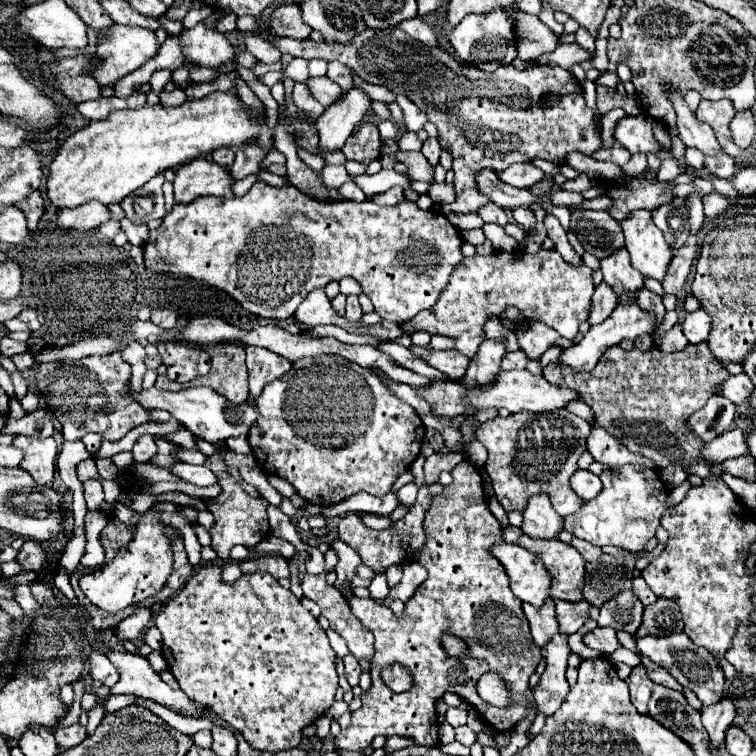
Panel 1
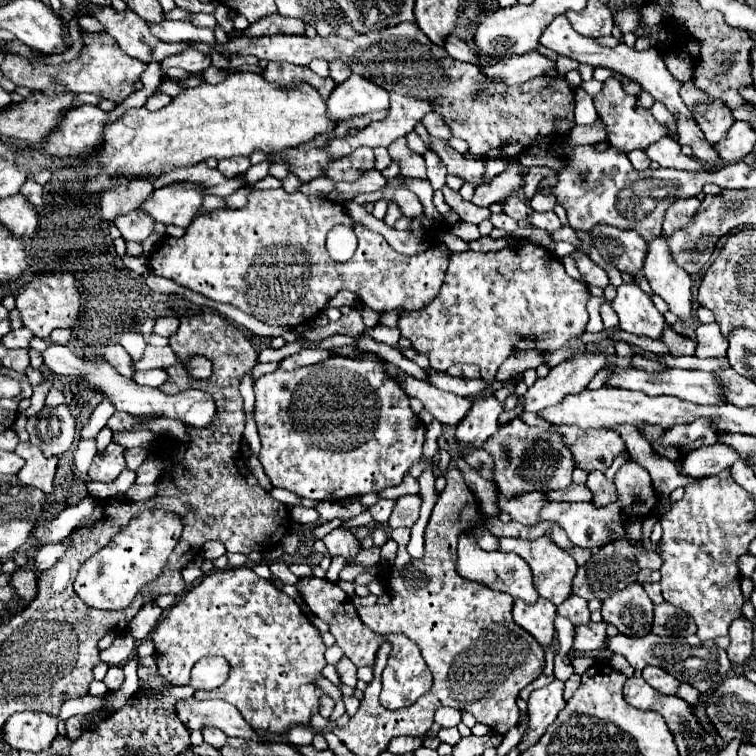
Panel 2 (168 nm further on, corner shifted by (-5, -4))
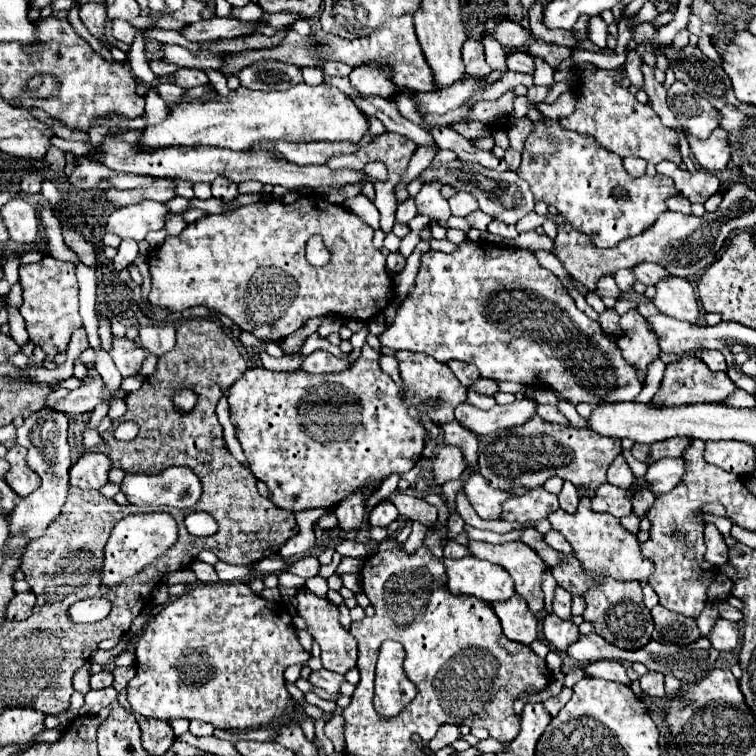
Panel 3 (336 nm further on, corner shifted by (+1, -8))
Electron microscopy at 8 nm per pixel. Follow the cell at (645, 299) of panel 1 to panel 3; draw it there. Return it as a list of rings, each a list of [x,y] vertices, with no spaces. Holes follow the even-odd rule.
[[[681,358],[675,364],[667,364],[659,392],[653,396],[653,406],[683,406],[683,404],[713,404],[725,400],[735,390],[735,384],[725,372],[711,372],[697,358]]]

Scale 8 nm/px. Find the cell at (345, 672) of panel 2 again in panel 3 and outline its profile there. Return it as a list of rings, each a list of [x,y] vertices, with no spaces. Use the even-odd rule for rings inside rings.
[[[321,668],[321,670],[317,670],[317,672],[311,672],[311,676],[307,678],[313,686],[319,686],[319,688],[323,688],[325,692],[329,692],[329,694],[337,694],[339,692],[339,686],[341,686],[341,682],[345,680],[343,676],[337,676],[337,672],[329,672],[329,670],[325,670],[325,668]]]

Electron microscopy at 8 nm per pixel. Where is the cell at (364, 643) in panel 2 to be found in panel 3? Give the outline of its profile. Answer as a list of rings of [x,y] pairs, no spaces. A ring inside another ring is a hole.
[[[301,590],[297,594],[297,612],[305,620],[305,630],[319,642],[321,646],[321,660],[327,670],[333,670],[337,674],[345,674],[349,668],[355,668],[357,664],[357,642],[349,632],[345,632],[339,624],[339,610],[325,598],[319,598],[311,594],[309,590]]]

